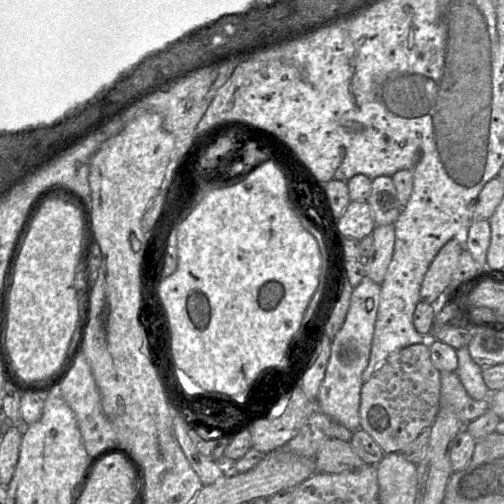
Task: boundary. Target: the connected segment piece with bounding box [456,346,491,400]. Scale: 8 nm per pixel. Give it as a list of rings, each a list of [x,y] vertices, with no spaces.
[[[468,347],[457,350],[458,367],[456,374],[471,398],[483,400],[490,396],[491,392],[486,386],[482,368],[478,366],[469,354]]]

